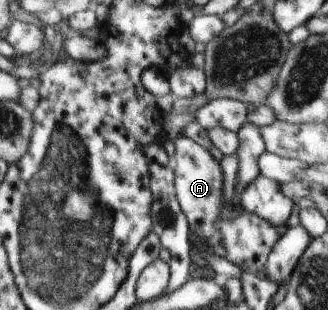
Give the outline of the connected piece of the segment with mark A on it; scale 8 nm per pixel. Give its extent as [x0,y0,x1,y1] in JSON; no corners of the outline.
[172,135,287,275]

